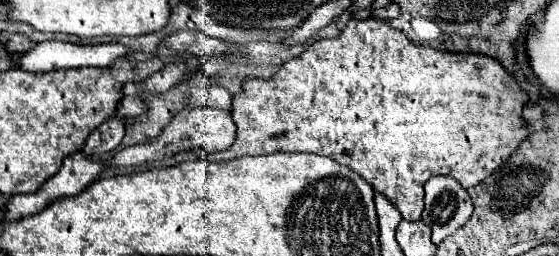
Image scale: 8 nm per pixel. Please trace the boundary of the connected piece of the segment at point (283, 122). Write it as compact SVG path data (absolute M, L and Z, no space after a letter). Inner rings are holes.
M351 18L349 24L343 28L343 32L337 38L325 38L325 40L317 40L313 42L301 56L289 60L279 72L275 72L269 78L257 78L257 76L245 76L241 80L241 94L233 94L231 98L231 118L237 126L237 140L235 144L225 150L225 152L205 152L195 148L193 152L203 158L203 160L231 160L231 158L239 158L239 156L247 156L247 154L271 154L271 152L311 152L311 154L321 154L321 156L331 156L335 162L339 162L341 166L351 168L355 174L359 174L375 192L387 196L391 200L391 204L397 206L397 210L401 212L401 216L405 220L421 220L421 212L423 212L423 186L431 176L443 174L443 176L451 176L455 178L463 188L471 188L481 184L495 168L503 166L507 162L507 158L515 152L515 148L527 138L527 130L525 130L525 122L521 118L521 110L527 102L527 94L519 88L519 84L515 82L515 78L511 74L505 72L505 68L483 54L455 54L455 52L443 52L443 50L435 50L431 46L419 46L413 44L411 40L407 40L407 36L401 30L395 30L391 26L387 26L381 20L375 18L367 18L367 20L357 20Z

